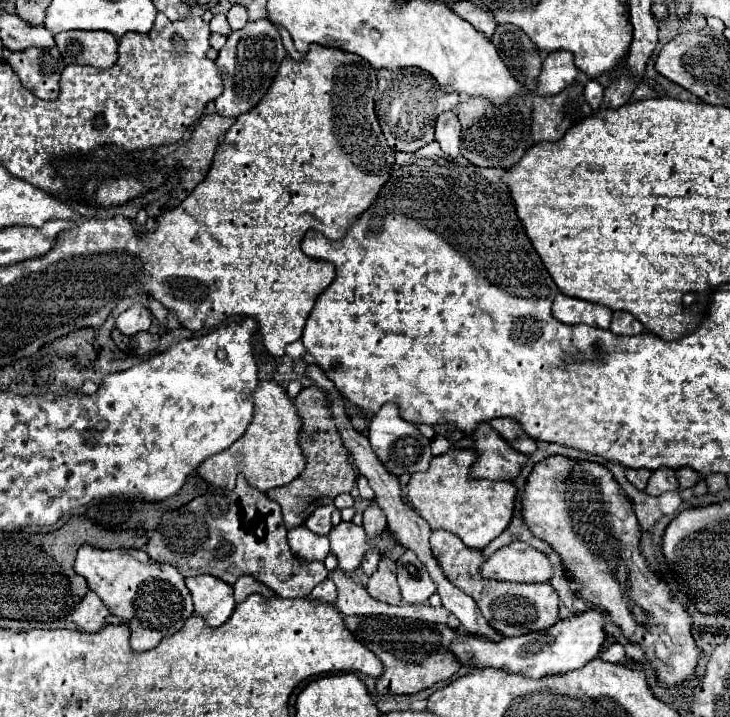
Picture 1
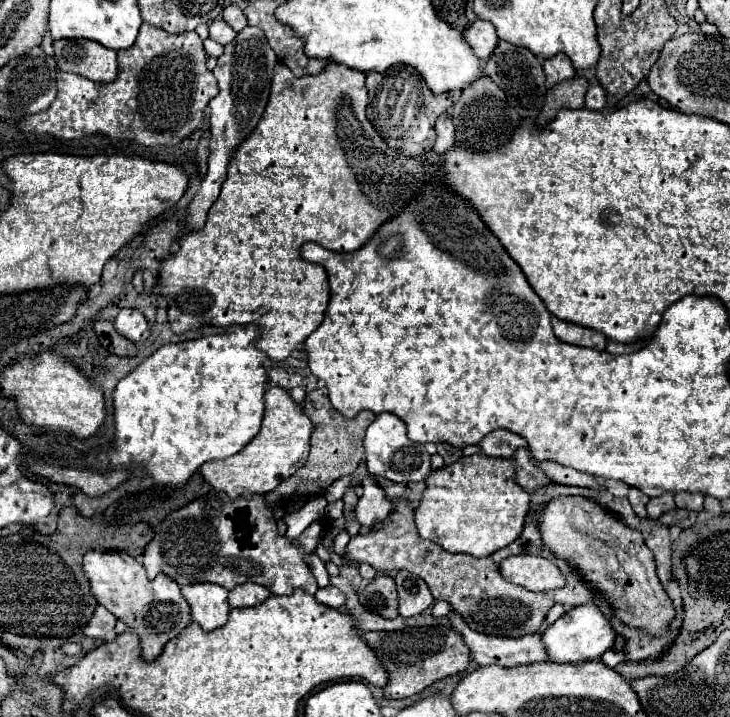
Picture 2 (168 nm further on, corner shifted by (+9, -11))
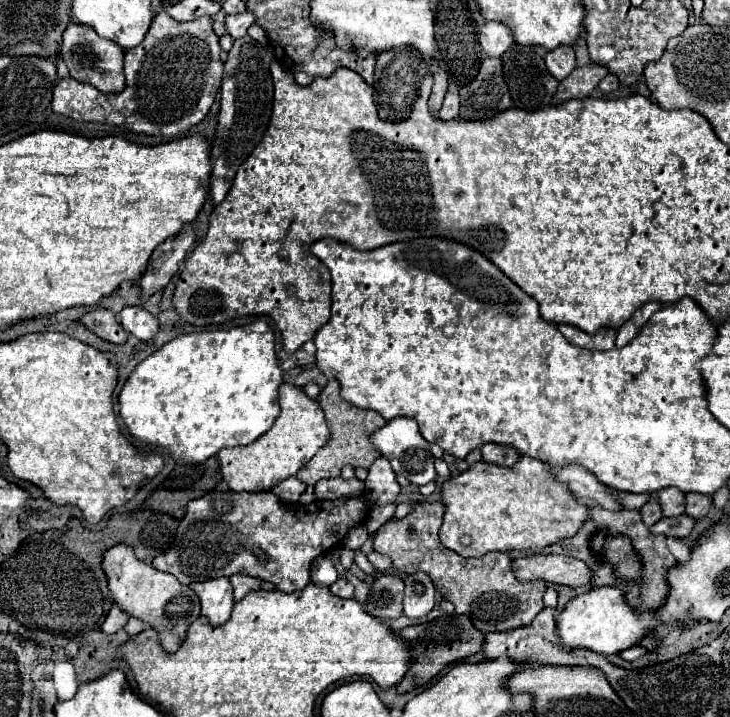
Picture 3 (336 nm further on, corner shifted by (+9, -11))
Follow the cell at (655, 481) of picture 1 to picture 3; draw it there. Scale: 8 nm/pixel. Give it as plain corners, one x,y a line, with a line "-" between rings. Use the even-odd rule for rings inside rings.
675,487
669,489
661,489
657,493
657,499
661,503
661,511
665,517
677,517
685,513
685,501
683,501
683,493
677,491

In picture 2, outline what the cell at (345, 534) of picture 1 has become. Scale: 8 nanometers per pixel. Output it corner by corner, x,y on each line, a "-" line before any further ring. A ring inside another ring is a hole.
407,497
399,499
399,505
383,523
377,523
365,535
351,537
345,559
369,563
381,573
407,569
419,575
431,587
431,593
437,601
451,603
453,611
459,613
473,631
487,635
523,637
527,633
539,631
547,611
555,603
549,593
533,593
505,581
501,577
499,565
491,557
447,553
433,541
421,539
415,527
415,507
409,503

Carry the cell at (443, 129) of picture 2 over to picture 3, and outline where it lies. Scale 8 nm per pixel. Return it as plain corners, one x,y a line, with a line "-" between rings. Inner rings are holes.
449,89
445,95
445,101
443,101
443,107
439,111
439,119
451,121
457,117
457,111
459,111
459,93
455,89

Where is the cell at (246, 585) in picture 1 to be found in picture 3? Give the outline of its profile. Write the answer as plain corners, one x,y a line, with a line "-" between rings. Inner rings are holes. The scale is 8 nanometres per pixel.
233,575
231,577
231,585
233,585
235,601
241,601
251,591
259,591
259,589
271,591
271,589
275,589
273,583
267,583
267,581
261,581
261,579
253,579
249,575

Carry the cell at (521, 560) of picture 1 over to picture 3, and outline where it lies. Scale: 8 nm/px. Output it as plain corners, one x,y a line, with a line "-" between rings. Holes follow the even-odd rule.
531,555
525,559
515,559
511,569
519,581
541,579
545,583
557,583
575,589
589,585
591,579
591,571
585,563
565,555

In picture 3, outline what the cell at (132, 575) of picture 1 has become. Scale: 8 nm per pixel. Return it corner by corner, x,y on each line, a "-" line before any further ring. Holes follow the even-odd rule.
115,545
103,555
103,571
109,577
109,593
127,615
143,621
153,627
159,635
159,643
167,653
175,653
189,629
195,621
195,593
181,585
173,575
157,571
153,565
139,561
133,555
133,549
127,545

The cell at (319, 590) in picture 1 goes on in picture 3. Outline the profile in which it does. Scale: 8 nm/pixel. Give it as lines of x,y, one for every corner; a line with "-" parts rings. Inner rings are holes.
337,579
337,581
329,587
329,591
331,591
335,597
343,597
343,599
353,597
353,585
349,585
345,579

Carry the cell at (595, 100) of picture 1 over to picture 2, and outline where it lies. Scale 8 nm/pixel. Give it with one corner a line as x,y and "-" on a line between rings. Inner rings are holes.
595,85
587,91
587,97
585,97
585,107
587,109
603,109
607,105
607,95
605,95
605,89
601,85

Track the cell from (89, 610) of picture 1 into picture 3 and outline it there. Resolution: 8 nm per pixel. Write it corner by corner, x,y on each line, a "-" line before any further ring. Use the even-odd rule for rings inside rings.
113,605
109,609
109,615
105,617
105,623
101,625
101,631
103,633
117,633
119,629
123,629
123,625
127,623
127,619
129,619
129,615
123,613
117,605

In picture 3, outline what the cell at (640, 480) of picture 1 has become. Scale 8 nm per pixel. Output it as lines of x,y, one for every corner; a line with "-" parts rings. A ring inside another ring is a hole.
651,497
641,509
641,517
643,517
643,523
647,525
647,527
651,527
651,525
655,525
661,517
663,517
663,513
661,513
661,507
659,507
659,501
657,501
657,497

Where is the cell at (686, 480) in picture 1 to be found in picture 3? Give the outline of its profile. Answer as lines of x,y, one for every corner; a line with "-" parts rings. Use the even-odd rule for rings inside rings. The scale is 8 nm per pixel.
685,495
685,513
691,517
703,517
707,515
711,507
711,495

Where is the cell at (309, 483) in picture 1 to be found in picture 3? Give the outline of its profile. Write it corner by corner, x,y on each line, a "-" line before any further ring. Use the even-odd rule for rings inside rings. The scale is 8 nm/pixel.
329,381
319,397
317,403
325,413
327,419
327,427
329,427
329,441
325,443
325,447
321,447
317,451
317,455
313,455
313,459
309,463
305,463
305,467
301,467
301,471
297,471
297,479
305,485
313,485
319,479
333,479
339,477
341,467
351,465
351,467
371,467
371,463
379,457
377,449
369,443
369,435
385,425
385,419
377,413
377,411
369,411
369,409
359,409
353,407
349,403
345,403
339,395
339,383
337,381

